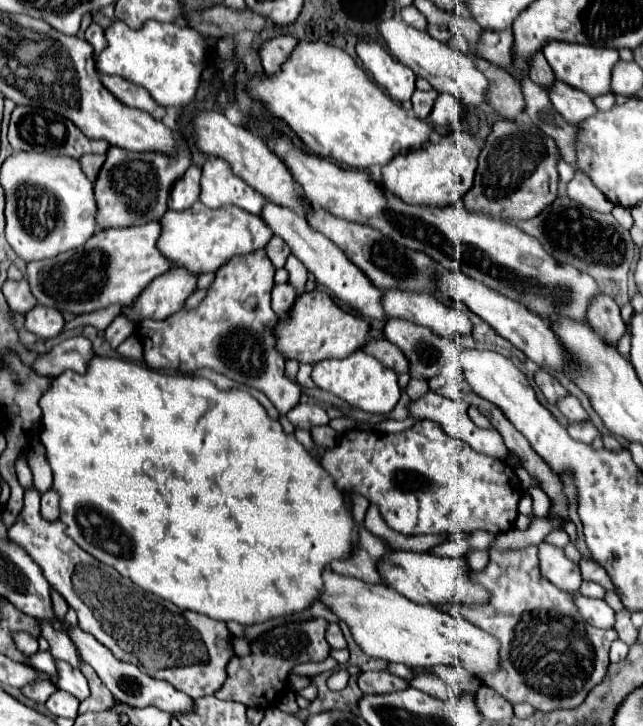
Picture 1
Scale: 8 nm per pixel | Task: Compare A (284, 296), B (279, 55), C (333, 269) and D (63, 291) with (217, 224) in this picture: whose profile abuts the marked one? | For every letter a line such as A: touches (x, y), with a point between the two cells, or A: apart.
A: apart
B: apart
C: touches (267, 224)
D: touches (159, 247)

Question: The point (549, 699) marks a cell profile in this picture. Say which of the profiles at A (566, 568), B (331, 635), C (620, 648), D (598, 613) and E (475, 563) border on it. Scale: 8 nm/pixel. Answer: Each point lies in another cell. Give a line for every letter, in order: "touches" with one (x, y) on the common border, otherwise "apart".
A: touches (547, 578)
B: apart
C: touches (609, 649)
D: touches (585, 619)
E: touches (486, 566)

